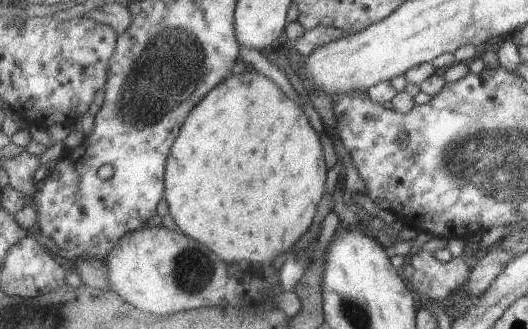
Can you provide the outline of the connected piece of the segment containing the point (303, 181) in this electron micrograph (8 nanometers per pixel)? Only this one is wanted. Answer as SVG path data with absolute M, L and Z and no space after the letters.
M261 72L235 74L191 112L173 147L165 178L169 218L229 264L245 260L246 264L255 262L267 269L285 252L292 254L297 242L314 226L327 192L329 170L321 134L313 128L300 102L289 98L275 80Z

